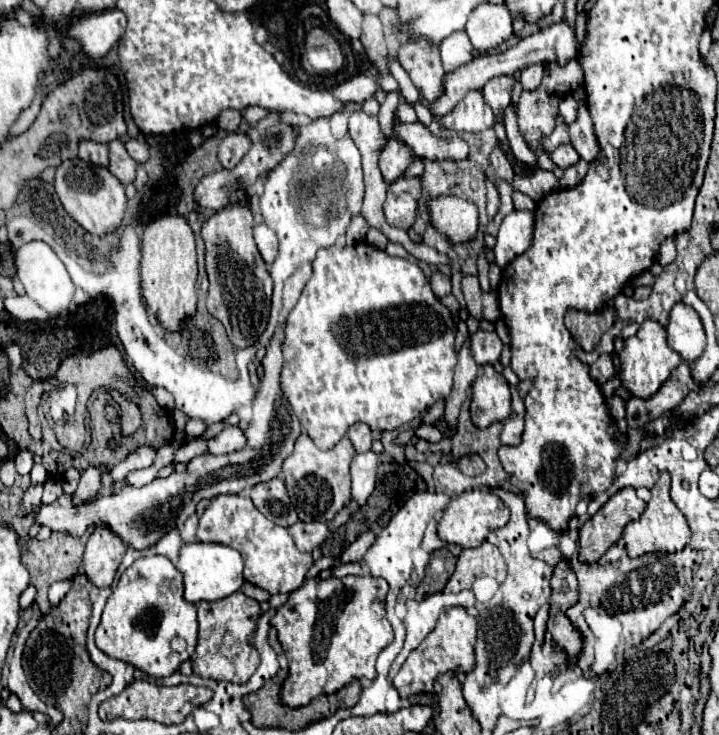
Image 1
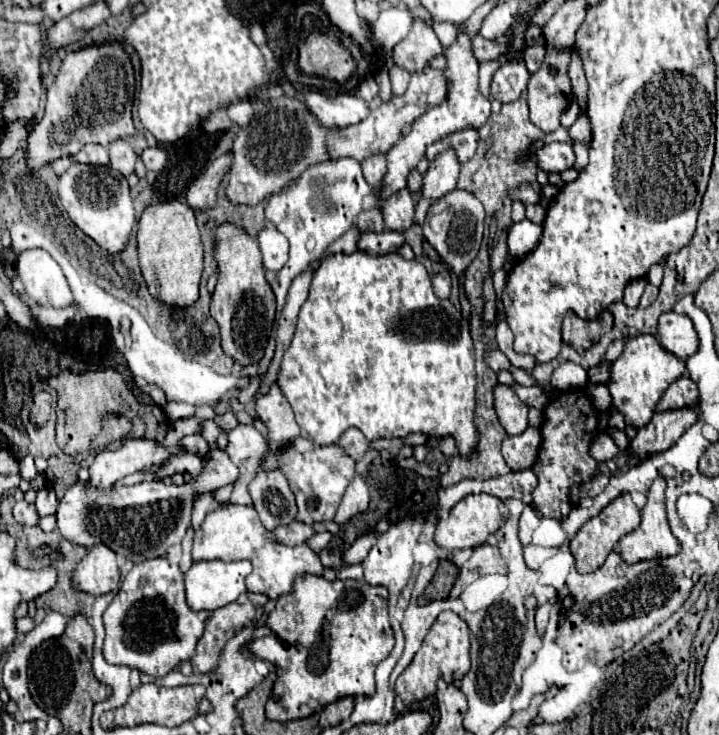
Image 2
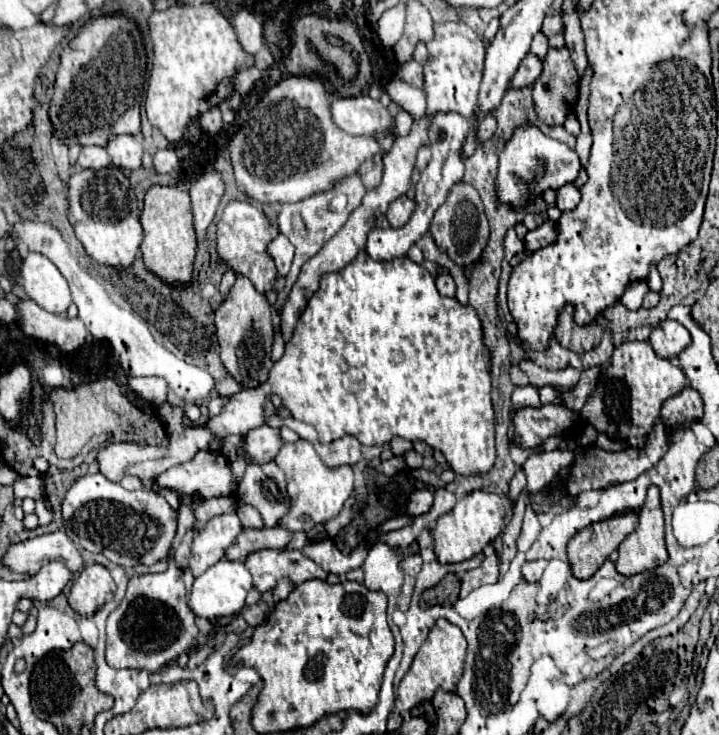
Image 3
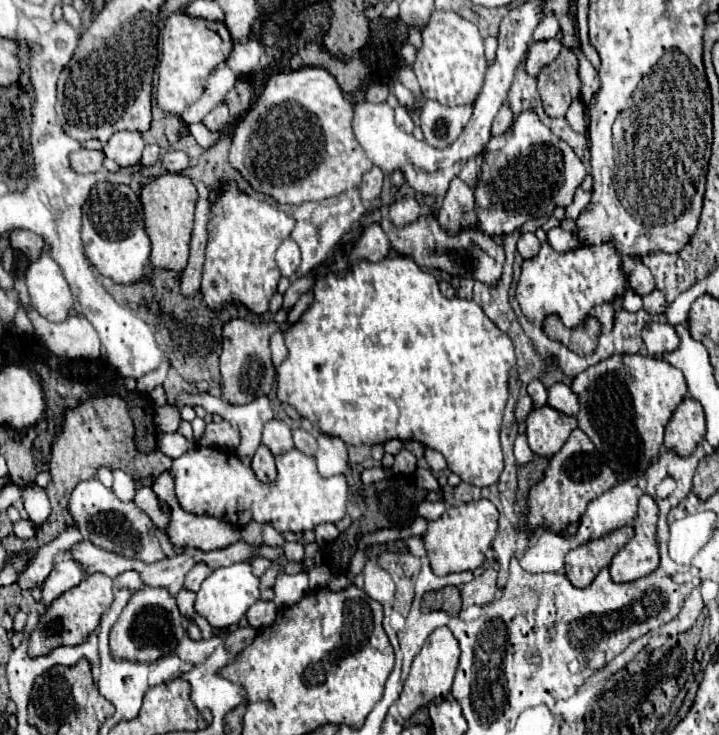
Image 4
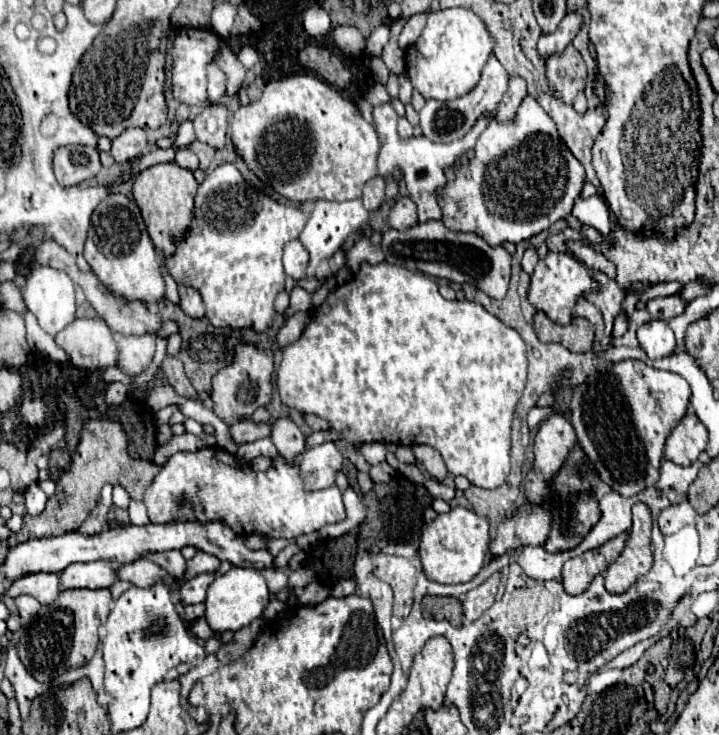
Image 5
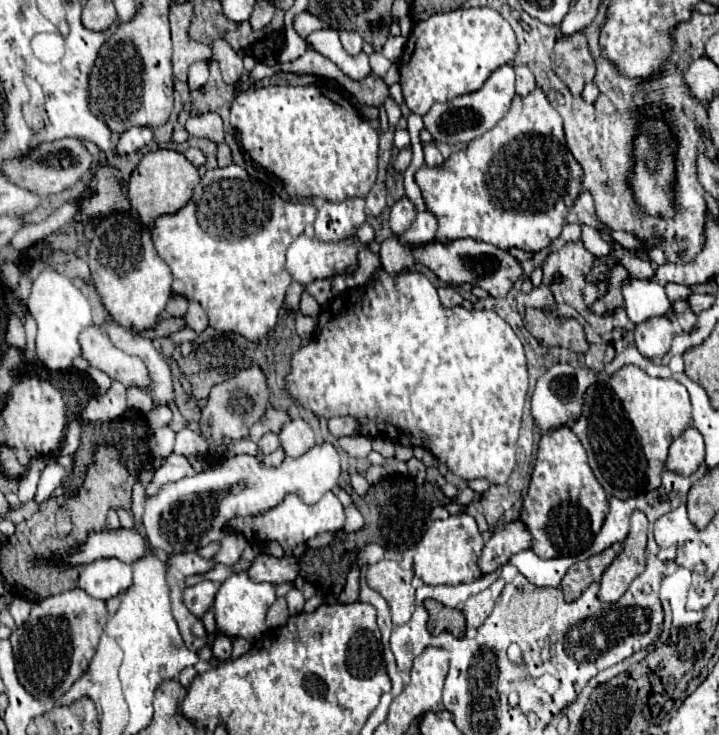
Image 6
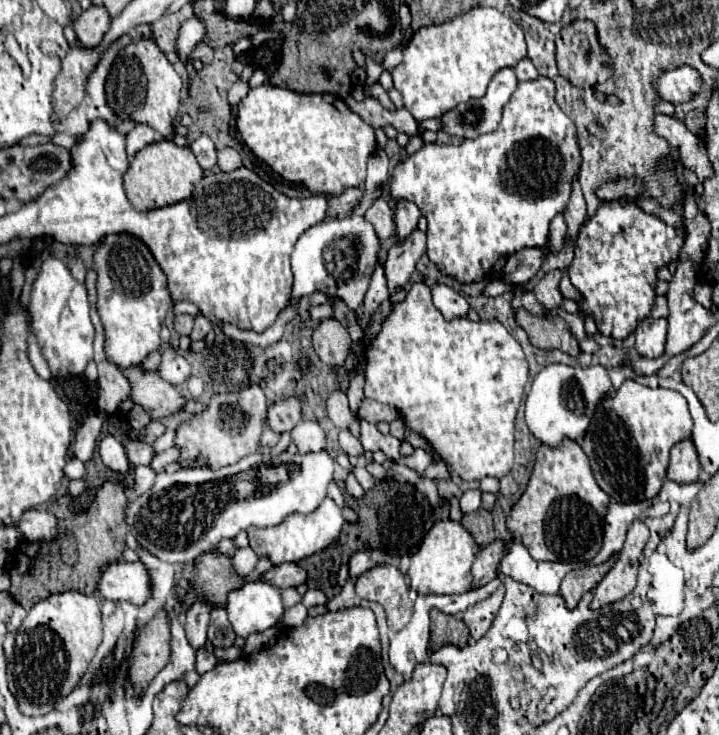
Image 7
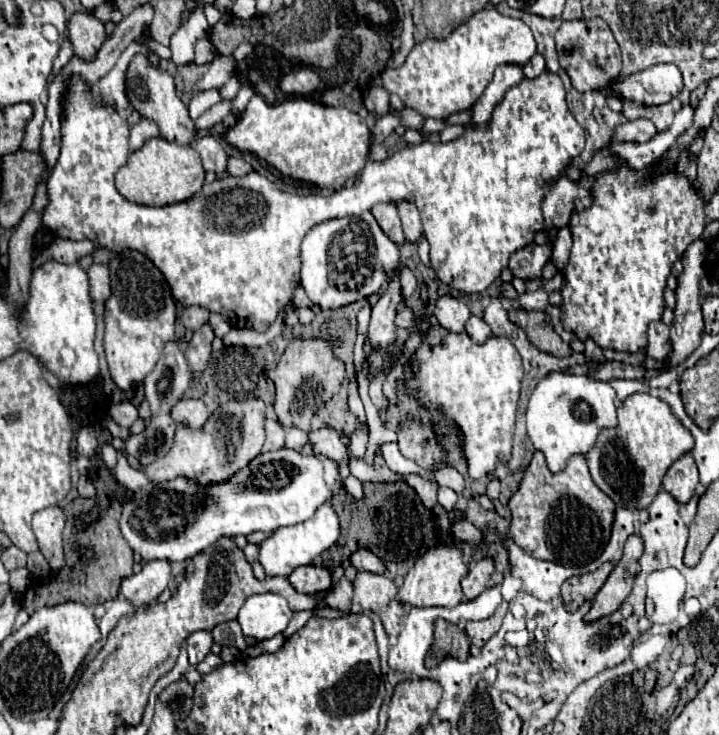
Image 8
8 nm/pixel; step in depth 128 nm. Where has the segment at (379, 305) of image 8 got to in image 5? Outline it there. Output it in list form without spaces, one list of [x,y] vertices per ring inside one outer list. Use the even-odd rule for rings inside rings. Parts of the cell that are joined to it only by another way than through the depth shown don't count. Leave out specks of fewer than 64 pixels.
[[[380,104],[374,106],[372,110],[372,118],[374,118],[374,130],[378,134],[380,140],[380,150],[378,150],[378,174],[380,176],[388,176],[394,170],[400,170],[406,182],[406,188],[410,192],[410,198],[416,202],[418,206],[418,222],[426,222],[426,220],[440,220],[442,218],[442,208],[438,204],[436,192],[446,186],[446,176],[444,170],[452,168],[454,162],[464,156],[468,150],[474,150],[478,136],[486,130],[486,126],[490,124],[492,116],[480,116],[478,122],[472,126],[472,130],[460,138],[454,140],[450,144],[436,144],[430,142],[424,136],[410,136],[410,138],[400,138],[398,130],[396,130],[396,122],[398,122],[398,114],[394,112],[394,108],[390,104]]]

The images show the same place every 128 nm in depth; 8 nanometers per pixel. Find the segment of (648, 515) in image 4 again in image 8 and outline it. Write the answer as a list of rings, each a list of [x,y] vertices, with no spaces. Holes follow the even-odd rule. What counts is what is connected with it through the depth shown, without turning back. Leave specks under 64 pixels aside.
[[[632,534],[626,540],[624,546],[624,554],[620,558],[620,562],[614,566],[614,570],[610,572],[608,580],[604,582],[604,586],[598,590],[598,594],[592,600],[592,608],[590,612],[584,616],[584,620],[592,622],[598,620],[600,616],[608,616],[612,614],[616,608],[620,608],[620,604],[626,600],[626,596],[632,592],[634,586],[634,576],[636,576],[636,568],[638,568],[638,560],[642,556],[644,550],[644,542],[640,536]]]

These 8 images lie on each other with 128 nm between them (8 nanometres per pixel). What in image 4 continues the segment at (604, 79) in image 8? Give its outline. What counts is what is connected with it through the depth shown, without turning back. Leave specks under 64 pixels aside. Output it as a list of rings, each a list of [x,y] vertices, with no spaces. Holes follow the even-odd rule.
[[[562,48],[552,64],[542,68],[538,74],[538,94],[550,118],[564,116],[572,100],[580,98],[578,58],[572,50]]]

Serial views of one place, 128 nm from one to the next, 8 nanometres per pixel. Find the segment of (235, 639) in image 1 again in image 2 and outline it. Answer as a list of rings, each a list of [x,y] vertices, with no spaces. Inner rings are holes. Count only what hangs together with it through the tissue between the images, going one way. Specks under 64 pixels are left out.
[[[240,594],[238,600],[234,600],[232,604],[212,610],[206,620],[206,630],[196,644],[196,654],[192,656],[194,672],[214,672],[226,642],[252,620],[254,604],[248,600],[246,594]]]

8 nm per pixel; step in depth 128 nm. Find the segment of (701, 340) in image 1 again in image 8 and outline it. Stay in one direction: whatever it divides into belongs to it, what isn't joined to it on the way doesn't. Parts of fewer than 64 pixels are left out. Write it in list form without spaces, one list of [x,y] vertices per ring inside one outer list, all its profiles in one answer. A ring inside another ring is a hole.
[[[656,320],[648,326],[648,346],[646,346],[646,356],[654,358],[654,360],[664,360],[670,352],[670,344],[668,344],[668,336],[670,330],[662,320]]]

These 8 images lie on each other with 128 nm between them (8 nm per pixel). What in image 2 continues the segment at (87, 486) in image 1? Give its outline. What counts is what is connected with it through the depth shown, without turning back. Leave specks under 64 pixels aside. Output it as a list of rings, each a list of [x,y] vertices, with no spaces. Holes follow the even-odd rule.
[[[124,440],[118,450],[100,452],[90,464],[90,484],[96,488],[110,488],[116,480],[142,470],[150,464],[160,464],[170,456],[184,454],[176,446],[160,448],[154,440]]]

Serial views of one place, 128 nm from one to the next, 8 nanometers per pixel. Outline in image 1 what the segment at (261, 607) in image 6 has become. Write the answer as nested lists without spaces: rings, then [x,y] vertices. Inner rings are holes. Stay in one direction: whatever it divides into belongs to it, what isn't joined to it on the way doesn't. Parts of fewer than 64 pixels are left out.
[[[182,542],[176,568],[184,578],[184,600],[198,604],[200,600],[222,600],[240,590],[244,576],[244,560],[238,550],[216,542]]]

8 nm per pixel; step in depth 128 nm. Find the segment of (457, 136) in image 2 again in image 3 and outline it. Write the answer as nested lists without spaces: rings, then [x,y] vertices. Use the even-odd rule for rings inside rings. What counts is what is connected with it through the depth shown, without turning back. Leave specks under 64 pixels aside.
[[[492,114],[484,116],[484,118],[480,120],[478,128],[476,128],[476,140],[478,140],[478,144],[482,144],[482,142],[486,142],[488,138],[492,138],[494,130],[496,130],[496,118],[494,118]]]

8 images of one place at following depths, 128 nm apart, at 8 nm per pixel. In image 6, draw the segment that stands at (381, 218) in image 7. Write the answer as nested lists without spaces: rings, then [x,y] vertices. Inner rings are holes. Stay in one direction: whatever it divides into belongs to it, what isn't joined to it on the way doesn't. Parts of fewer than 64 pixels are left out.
[[[378,178],[372,186],[370,194],[366,196],[366,214],[368,216],[380,216],[386,206],[386,182],[384,178]]]

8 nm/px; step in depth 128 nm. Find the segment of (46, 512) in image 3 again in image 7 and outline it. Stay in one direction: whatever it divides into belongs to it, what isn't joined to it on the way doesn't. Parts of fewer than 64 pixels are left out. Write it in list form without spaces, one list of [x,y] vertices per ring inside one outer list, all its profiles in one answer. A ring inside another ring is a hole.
[[[72,458],[72,460],[64,466],[64,478],[76,480],[76,478],[82,478],[82,476],[84,476],[84,462]]]

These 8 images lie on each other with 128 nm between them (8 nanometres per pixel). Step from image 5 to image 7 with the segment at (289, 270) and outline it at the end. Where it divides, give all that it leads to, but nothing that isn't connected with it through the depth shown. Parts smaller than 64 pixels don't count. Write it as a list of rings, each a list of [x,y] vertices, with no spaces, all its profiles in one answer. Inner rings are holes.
[[[352,216],[344,220],[330,220],[320,222],[312,228],[308,228],[292,250],[292,272],[294,272],[294,298],[308,296],[316,290],[322,290],[324,294],[332,294],[342,298],[348,308],[356,310],[362,300],[360,296],[366,294],[366,286],[370,280],[370,274],[374,270],[374,262],[378,258],[378,236],[372,228],[372,224],[360,224],[360,220],[352,220]]]

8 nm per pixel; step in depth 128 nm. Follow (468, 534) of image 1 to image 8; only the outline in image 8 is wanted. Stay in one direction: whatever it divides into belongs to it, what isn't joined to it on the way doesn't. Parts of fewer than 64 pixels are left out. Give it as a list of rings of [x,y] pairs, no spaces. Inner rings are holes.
[[[436,504],[432,508],[434,516],[436,516],[436,524],[438,524],[438,532],[440,532],[440,544],[430,548],[428,552],[424,552],[414,566],[408,570],[404,586],[400,588],[398,596],[400,602],[408,602],[412,606],[456,606],[458,602],[462,602],[462,588],[460,588],[460,580],[468,574],[468,564],[462,560],[462,550],[458,544],[450,544],[452,532],[450,532],[450,518],[448,518],[448,510],[444,510],[440,504]]]

